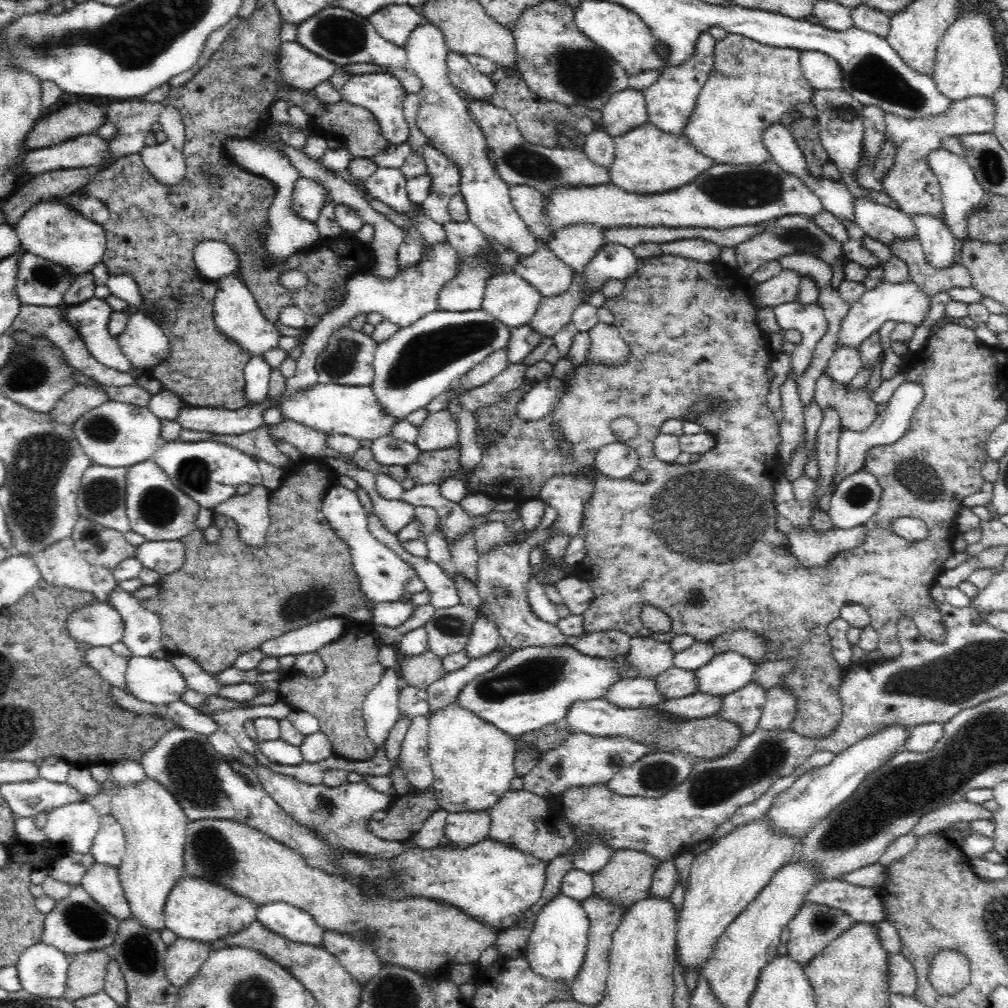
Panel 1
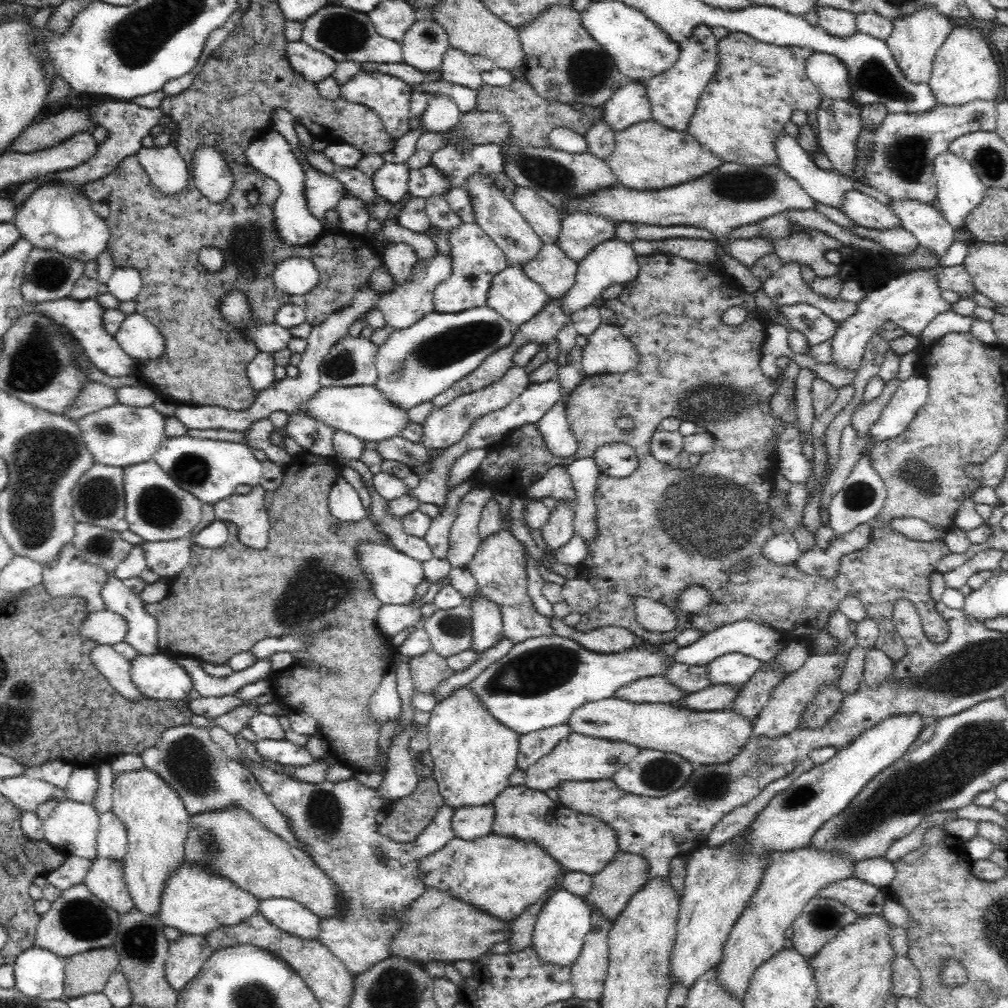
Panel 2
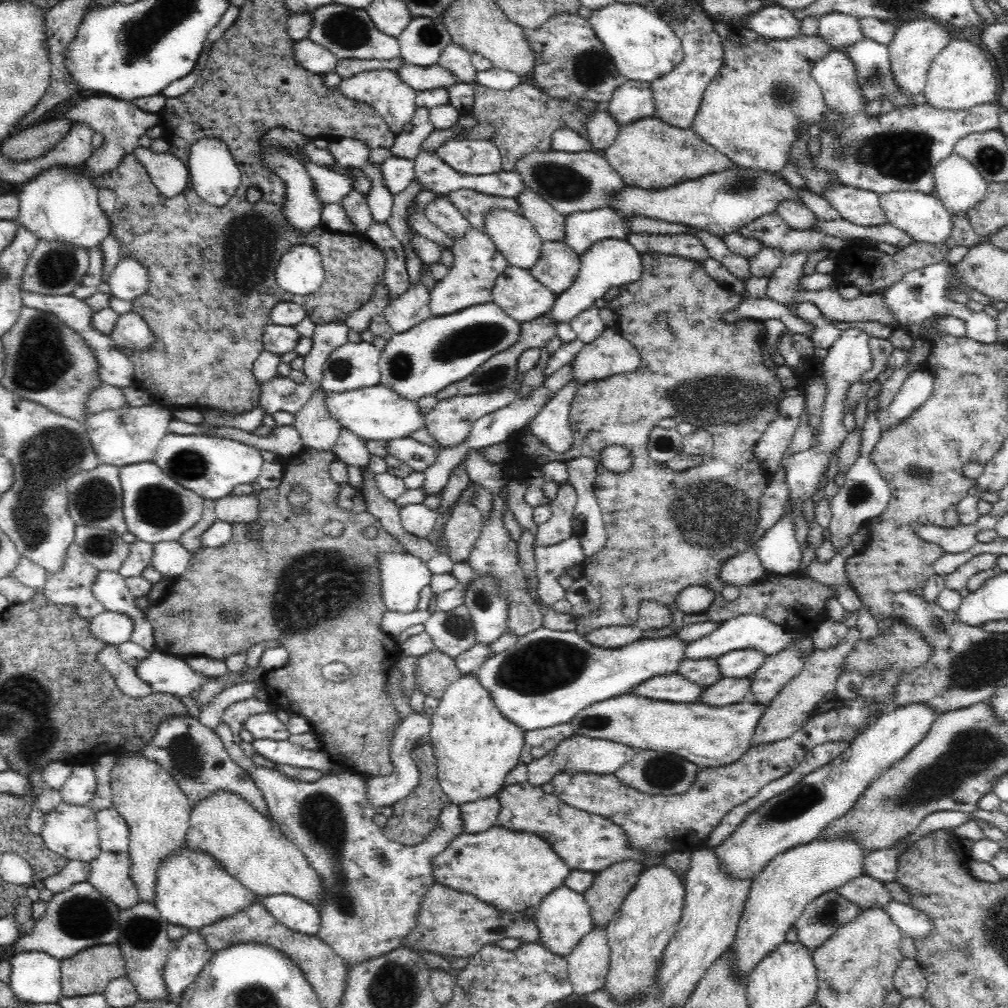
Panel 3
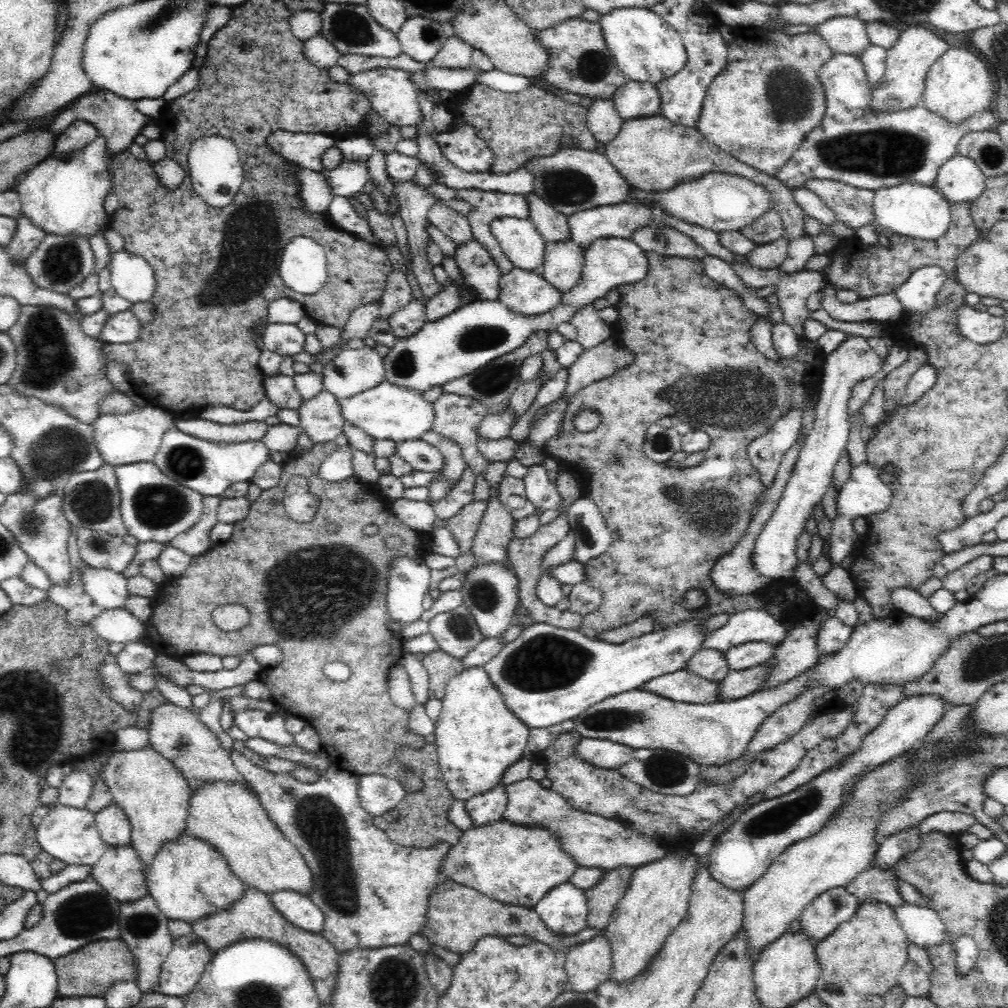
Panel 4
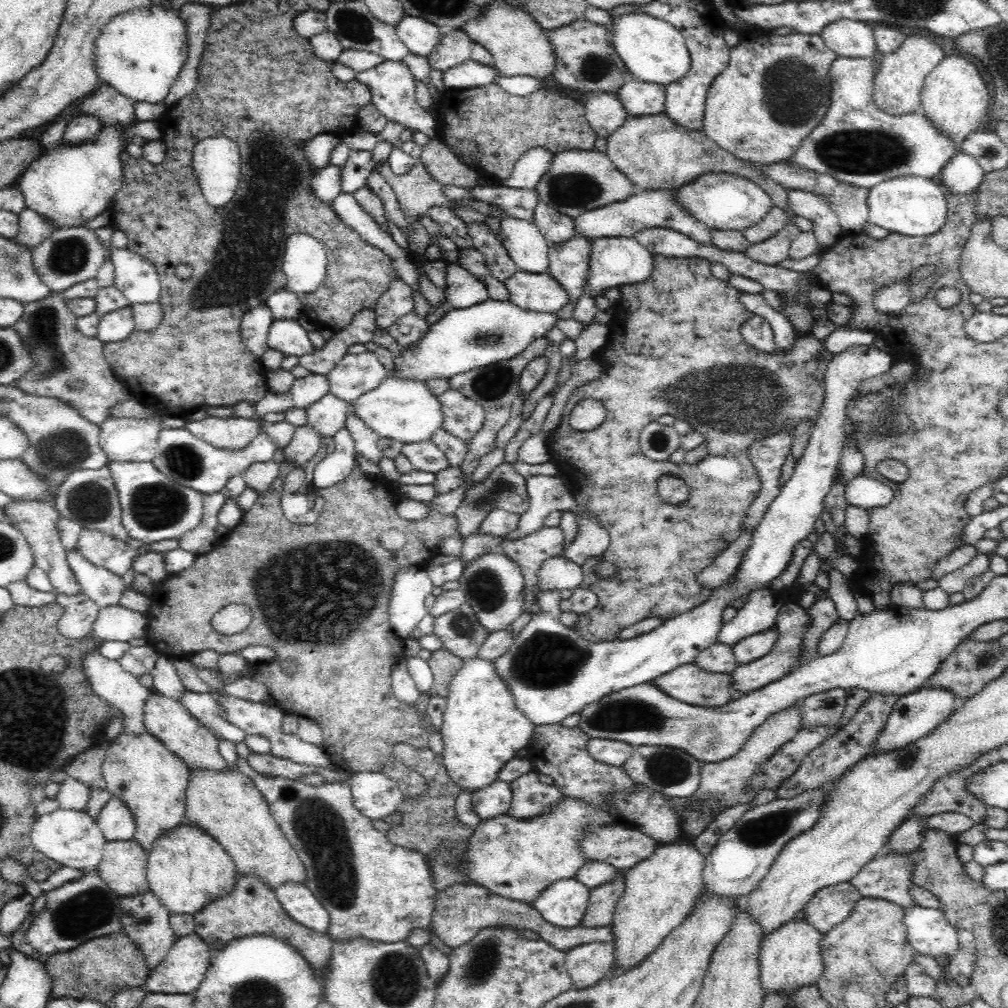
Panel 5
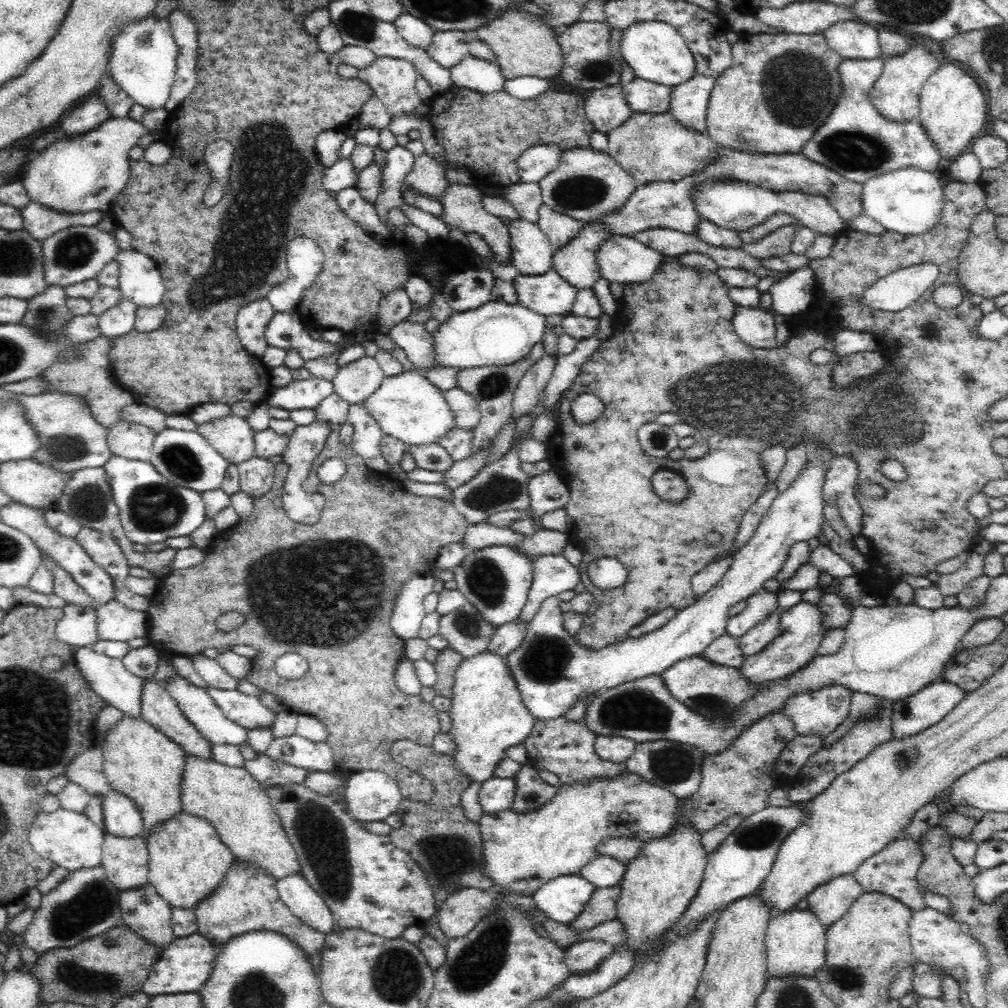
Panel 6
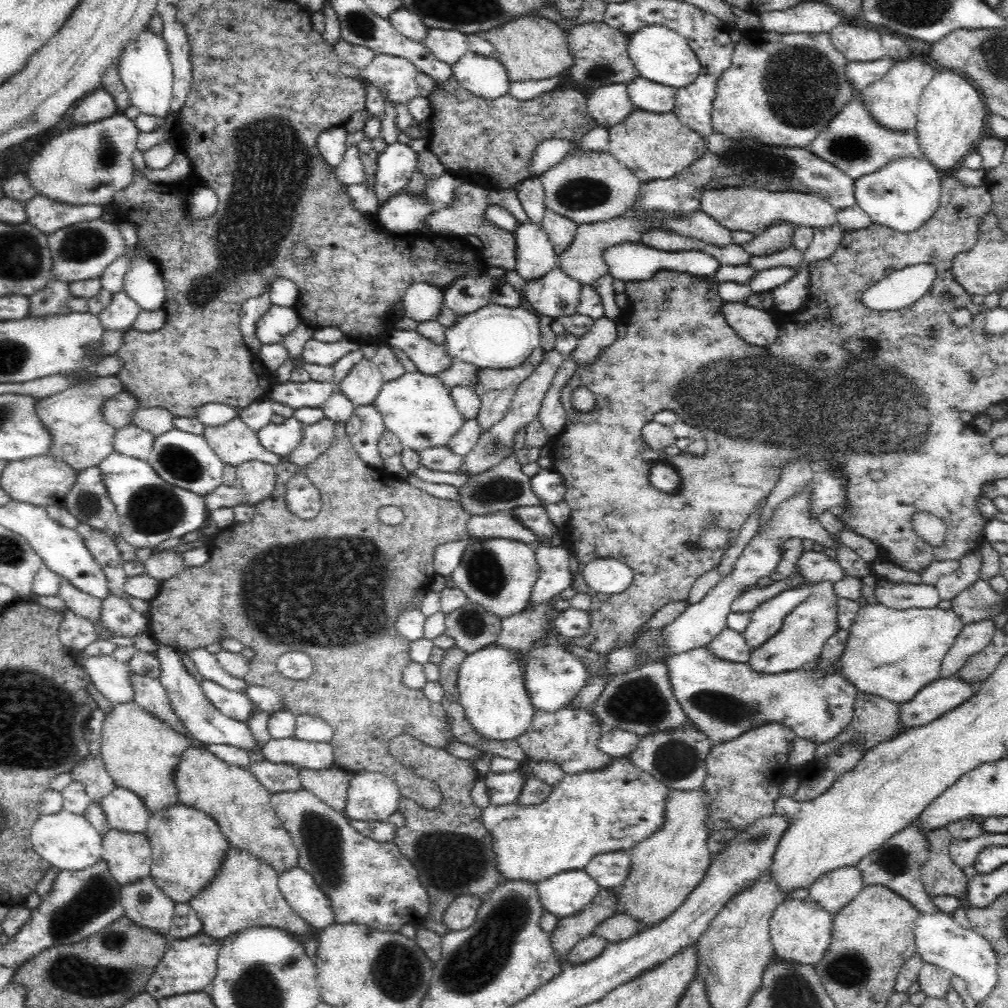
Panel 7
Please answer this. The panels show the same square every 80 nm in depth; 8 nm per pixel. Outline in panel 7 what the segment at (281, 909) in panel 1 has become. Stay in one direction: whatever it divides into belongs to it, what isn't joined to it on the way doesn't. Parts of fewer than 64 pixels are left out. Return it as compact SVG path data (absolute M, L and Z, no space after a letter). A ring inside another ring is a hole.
M292 866L279 873L279 889L298 915L319 930L335 922L330 900L302 866Z

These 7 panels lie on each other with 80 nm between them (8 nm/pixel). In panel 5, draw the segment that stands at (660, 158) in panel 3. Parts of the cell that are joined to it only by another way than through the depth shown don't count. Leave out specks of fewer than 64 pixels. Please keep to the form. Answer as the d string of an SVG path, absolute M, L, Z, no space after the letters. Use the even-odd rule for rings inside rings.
M665 112L656 115L628 117L626 122L607 136L607 155L638 189L682 188L706 173L730 173L754 181L765 190L776 207L786 206L787 190L768 179L758 169L744 165L733 154L720 148L703 131L676 124ZM788 223L766 240L756 243L749 243L744 248L743 253L756 262L761 262L768 266L777 265L778 262L786 260L789 257L789 248L794 237L800 234L801 230Z

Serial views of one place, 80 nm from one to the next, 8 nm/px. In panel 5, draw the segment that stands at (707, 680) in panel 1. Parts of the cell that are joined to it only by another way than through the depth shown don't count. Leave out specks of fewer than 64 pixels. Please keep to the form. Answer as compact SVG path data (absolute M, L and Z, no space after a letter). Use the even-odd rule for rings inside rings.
M772 626L764 632L756 632L756 634L752 634L748 638L742 638L742 640L733 644L732 650L738 664L748 664L752 660L766 656L772 650L777 636L777 630Z

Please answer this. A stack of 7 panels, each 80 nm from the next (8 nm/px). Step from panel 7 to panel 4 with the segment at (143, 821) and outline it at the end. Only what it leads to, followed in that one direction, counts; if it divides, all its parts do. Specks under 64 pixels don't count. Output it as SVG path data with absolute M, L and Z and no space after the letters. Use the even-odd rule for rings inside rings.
M112 802L97 813L95 824L106 846L132 844L130 818L126 817L126 813L116 803Z

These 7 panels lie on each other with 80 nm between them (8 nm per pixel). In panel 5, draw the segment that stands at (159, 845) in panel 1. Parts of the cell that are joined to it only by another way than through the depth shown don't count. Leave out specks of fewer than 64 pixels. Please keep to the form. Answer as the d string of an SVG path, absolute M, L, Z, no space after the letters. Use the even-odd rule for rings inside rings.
M122 730L112 740L105 752L102 773L107 792L120 798L136 819L134 839L148 853L158 836L176 828L185 818L185 791L190 770L180 757L170 752L162 742L147 730L130 734Z

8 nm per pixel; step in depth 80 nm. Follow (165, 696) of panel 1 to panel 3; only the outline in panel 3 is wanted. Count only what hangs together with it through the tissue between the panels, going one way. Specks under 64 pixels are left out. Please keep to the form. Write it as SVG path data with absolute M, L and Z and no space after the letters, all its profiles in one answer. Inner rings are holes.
M152 651L135 670L139 677L151 684L153 692L167 692L179 699L189 698L192 690L206 685L207 677L194 672L179 656Z

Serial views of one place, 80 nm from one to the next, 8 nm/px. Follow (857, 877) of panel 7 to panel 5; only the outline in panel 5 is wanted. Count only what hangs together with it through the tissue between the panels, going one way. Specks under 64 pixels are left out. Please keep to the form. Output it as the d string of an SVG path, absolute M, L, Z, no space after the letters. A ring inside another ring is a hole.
M849 880L822 888L805 904L806 921L825 935L846 920L860 898L862 895Z

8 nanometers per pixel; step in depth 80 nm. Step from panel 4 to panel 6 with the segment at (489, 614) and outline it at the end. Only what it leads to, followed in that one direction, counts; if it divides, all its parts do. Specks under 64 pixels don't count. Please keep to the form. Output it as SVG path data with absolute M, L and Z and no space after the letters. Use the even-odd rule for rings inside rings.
M498 544L482 550L470 549L466 558L454 570L456 588L467 598L467 602L473 604L477 612L498 627L514 620L522 612L533 578L532 560L520 552L517 545Z

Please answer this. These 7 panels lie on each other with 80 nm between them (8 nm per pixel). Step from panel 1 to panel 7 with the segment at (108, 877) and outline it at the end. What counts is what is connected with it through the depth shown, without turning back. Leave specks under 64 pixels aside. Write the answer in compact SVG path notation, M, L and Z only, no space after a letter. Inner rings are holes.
M111 828L103 837L102 847L102 859L109 864L110 874L118 884L124 885L128 882L136 882L136 880L151 874L152 846L146 834Z

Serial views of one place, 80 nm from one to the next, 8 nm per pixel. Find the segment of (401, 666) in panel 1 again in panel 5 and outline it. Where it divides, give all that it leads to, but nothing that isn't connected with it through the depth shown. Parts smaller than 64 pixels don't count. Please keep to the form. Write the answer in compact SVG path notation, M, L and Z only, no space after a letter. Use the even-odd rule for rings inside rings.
M442 648L433 652L427 661L433 672L433 685L429 690L429 694L432 697L442 696L447 698L450 683L458 669L462 668L465 660Z

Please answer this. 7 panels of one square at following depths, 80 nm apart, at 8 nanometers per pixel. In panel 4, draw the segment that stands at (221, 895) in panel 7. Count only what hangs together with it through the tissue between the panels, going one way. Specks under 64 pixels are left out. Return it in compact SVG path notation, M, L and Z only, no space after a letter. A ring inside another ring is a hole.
M244 884L244 892L234 902L226 904L209 916L200 918L192 923L193 931L198 935L208 948L214 953L221 948L240 940L248 938L265 938L281 944L293 952L305 965L312 977L317 995L321 1004L329 1004L332 990L334 990L334 978L338 974L338 951L335 946L326 940L321 934L314 934L302 928L288 923L278 913L278 909L270 900L270 894L262 892L249 884Z

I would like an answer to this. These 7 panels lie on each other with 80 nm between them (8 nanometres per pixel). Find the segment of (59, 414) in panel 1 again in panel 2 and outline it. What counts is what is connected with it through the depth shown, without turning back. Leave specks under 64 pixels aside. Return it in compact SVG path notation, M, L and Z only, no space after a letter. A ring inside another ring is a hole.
M90 381L75 398L73 407L65 412L65 417L77 422L87 414L104 407L114 406L116 403L120 403L116 388Z

